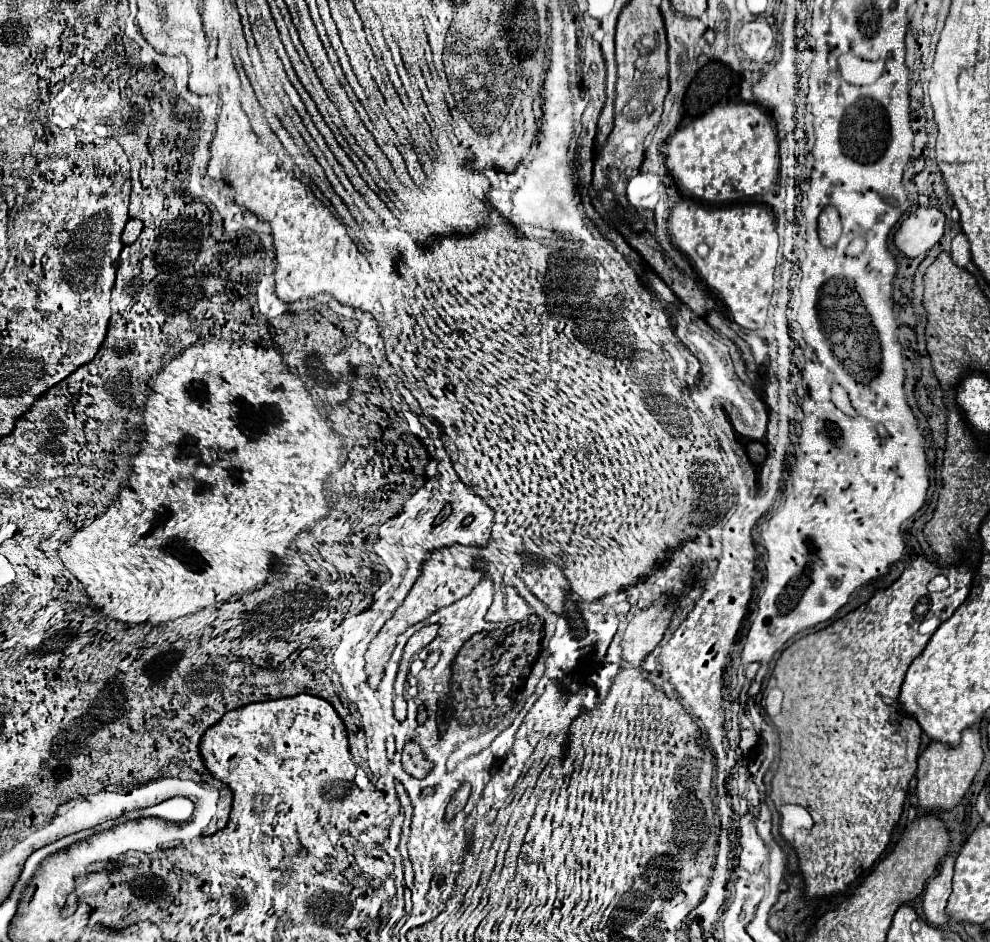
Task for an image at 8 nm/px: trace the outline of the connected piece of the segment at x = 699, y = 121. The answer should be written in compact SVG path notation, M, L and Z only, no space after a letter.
M724 104L678 128L666 142L666 168L676 186L694 198L730 202L748 196L764 196L778 181L780 156L776 124L756 104Z

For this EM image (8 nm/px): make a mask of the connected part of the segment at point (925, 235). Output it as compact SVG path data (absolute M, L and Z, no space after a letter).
M918 208L896 230L894 244L908 258L926 254L944 234L944 214L936 208Z

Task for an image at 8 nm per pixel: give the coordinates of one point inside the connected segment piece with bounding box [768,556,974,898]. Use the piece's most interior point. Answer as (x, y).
(841, 684)

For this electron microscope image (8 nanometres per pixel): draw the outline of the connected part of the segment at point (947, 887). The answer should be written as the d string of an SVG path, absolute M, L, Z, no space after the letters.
M948 854L942 860L940 872L936 878L932 878L926 886L926 894L924 894L924 920L930 926L944 926L946 922L950 922L948 916L944 916L944 908L946 908L946 900L952 892L952 874L954 874L954 854Z

